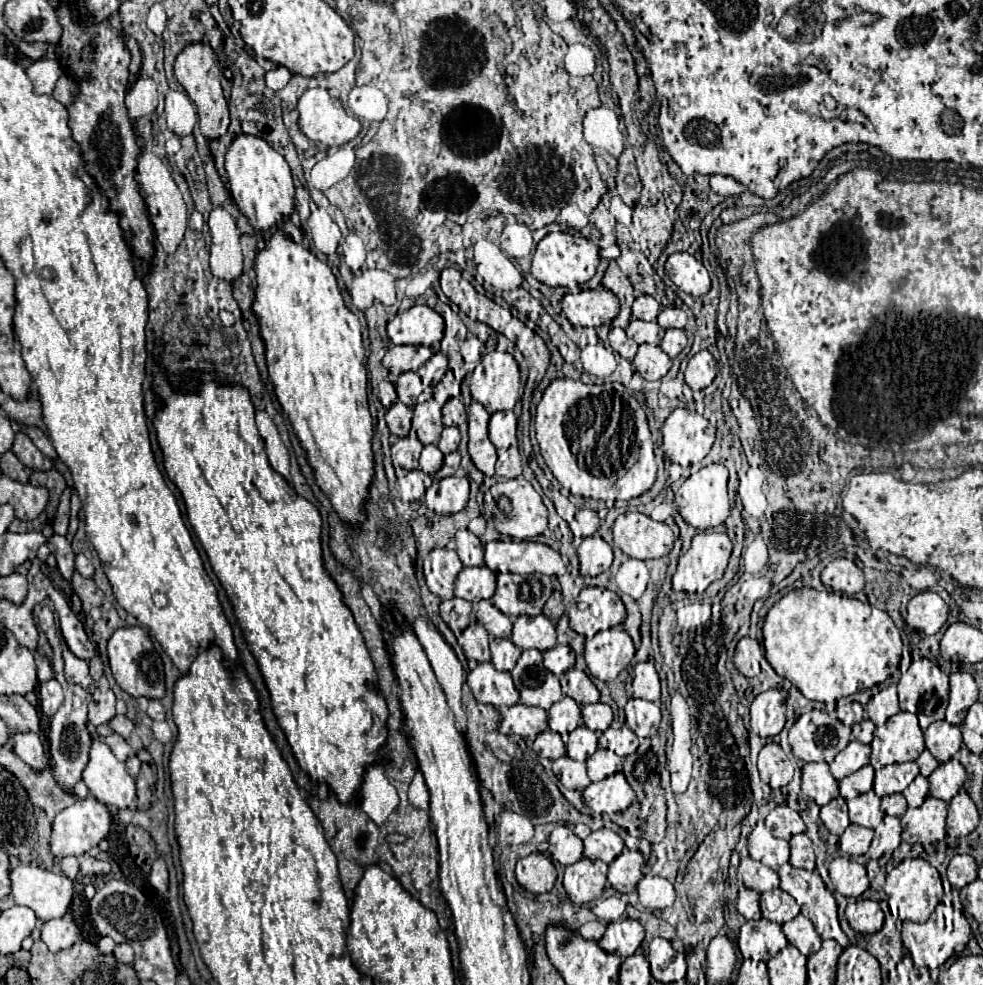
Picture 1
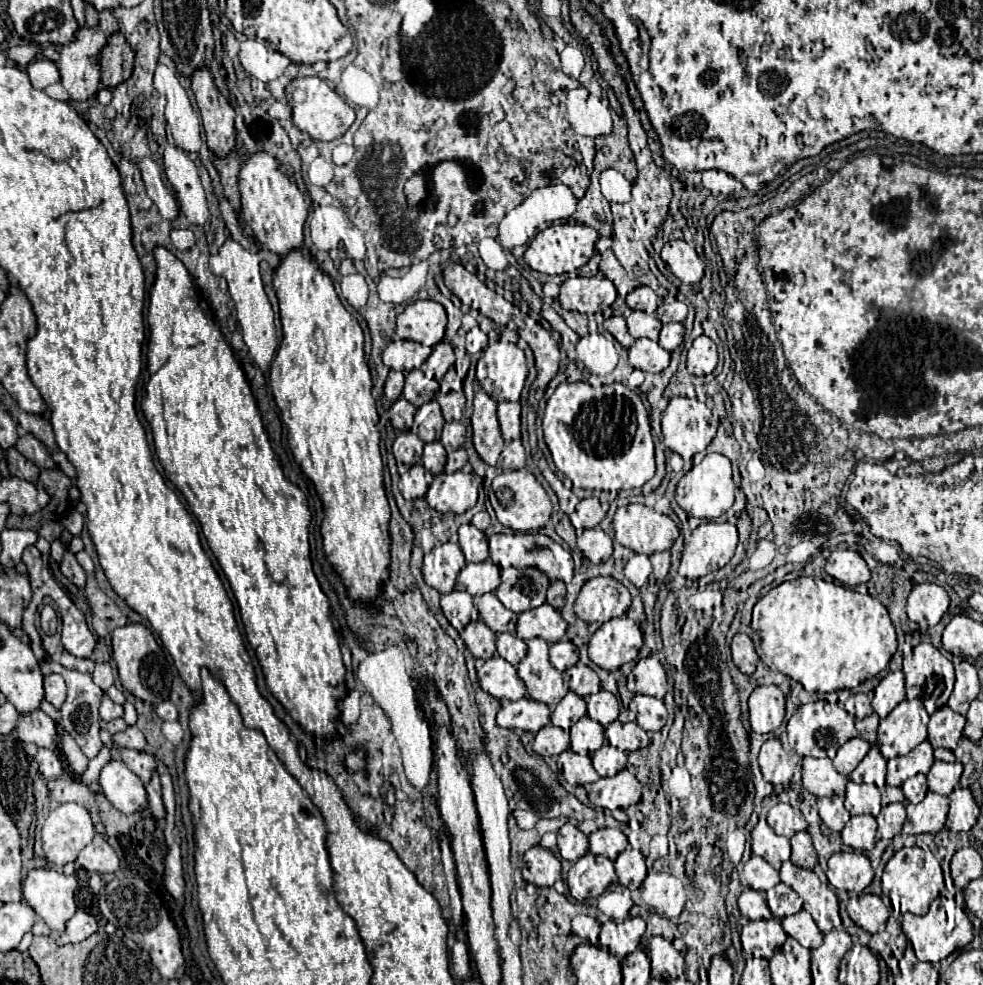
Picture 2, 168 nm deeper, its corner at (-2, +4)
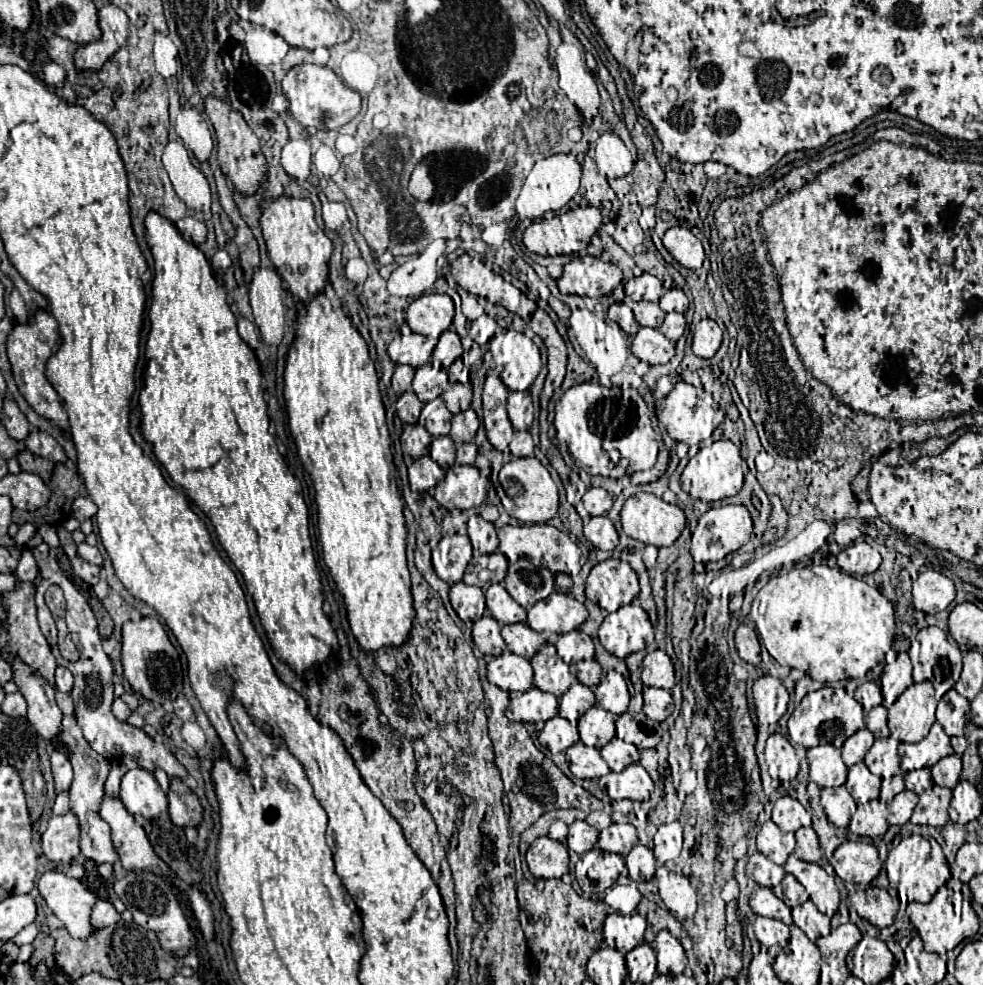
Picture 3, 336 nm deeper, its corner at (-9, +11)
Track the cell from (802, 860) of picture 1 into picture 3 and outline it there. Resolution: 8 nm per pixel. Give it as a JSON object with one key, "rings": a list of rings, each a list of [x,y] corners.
{"rings":[[[802,827],[796,831],[796,849],[794,855],[802,861],[816,863],[822,857],[822,849],[818,843],[818,837],[812,827]]]}

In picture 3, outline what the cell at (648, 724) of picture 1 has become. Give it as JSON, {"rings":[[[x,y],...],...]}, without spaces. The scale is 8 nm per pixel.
{"rings":[[[643,683],[642,694],[644,699],[642,710],[652,721],[664,721],[666,717],[672,715],[674,703],[672,703],[670,691],[648,687],[648,685]]]}

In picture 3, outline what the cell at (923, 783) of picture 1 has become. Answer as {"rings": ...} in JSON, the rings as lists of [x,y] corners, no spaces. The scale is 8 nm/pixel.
{"rings":[[[914,769],[910,773],[904,773],[905,788],[914,791],[916,795],[924,793],[924,789],[928,789],[932,785],[932,777],[930,777],[930,769]]]}

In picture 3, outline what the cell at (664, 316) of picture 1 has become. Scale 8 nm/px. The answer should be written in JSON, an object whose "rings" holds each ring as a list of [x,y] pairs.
{"rings":[[[670,289],[666,291],[662,297],[660,297],[660,309],[670,313],[670,311],[676,311],[676,313],[686,313],[688,309],[688,297],[684,295],[682,289]]]}

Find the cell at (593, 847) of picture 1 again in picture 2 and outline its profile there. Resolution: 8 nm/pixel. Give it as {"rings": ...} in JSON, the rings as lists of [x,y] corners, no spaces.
{"rings":[[[601,828],[589,834],[589,852],[593,856],[607,856],[609,860],[615,860],[627,844],[627,836],[615,828]]]}

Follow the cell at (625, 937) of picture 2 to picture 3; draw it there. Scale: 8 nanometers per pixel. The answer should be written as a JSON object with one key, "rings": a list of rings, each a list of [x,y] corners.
{"rings":[[[610,913],[603,924],[604,941],[608,946],[626,955],[638,943],[642,943],[644,929],[646,929],[646,917],[640,913],[628,917],[620,913]]]}

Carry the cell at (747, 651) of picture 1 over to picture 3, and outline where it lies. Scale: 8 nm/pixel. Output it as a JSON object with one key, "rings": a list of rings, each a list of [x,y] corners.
{"rings":[[[744,623],[736,631],[736,649],[738,649],[738,655],[746,663],[752,663],[752,665],[760,663],[760,641],[758,641],[758,635],[756,635],[756,631],[752,627],[748,627]]]}

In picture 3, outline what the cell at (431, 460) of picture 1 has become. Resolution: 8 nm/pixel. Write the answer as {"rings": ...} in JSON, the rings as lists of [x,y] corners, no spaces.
{"rings":[[[444,435],[444,437],[436,437],[430,445],[430,457],[444,469],[448,471],[454,465],[454,457],[456,457],[456,445],[454,441]]]}

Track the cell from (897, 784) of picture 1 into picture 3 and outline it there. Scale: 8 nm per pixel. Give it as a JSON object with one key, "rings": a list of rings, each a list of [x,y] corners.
{"rings":[[[934,723],[930,733],[918,741],[918,743],[900,743],[898,745],[898,755],[900,755],[900,767],[904,773],[922,769],[922,767],[932,767],[936,761],[942,757],[952,755],[954,749],[950,745],[950,737],[944,733],[944,729]]]}

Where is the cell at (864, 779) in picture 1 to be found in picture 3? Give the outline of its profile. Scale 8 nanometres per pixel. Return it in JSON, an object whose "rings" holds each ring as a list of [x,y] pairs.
{"rings":[[[876,739],[872,749],[866,753],[864,758],[866,767],[874,775],[888,779],[900,773],[900,759],[896,753],[896,741],[888,739]]]}

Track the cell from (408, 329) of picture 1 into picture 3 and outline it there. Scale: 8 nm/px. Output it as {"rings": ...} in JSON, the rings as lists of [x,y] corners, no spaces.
{"rings":[[[426,293],[406,309],[406,323],[414,333],[438,339],[454,319],[454,301],[448,295]]]}

